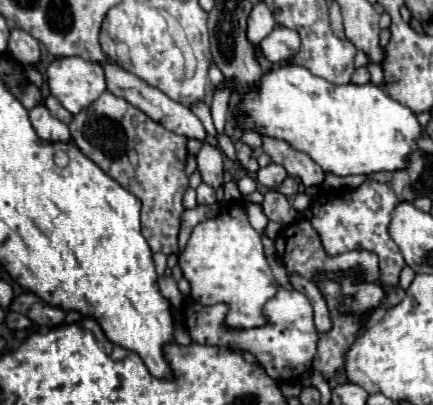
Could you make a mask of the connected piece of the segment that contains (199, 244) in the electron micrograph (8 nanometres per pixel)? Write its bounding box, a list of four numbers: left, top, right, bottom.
[179,204,277,330]

